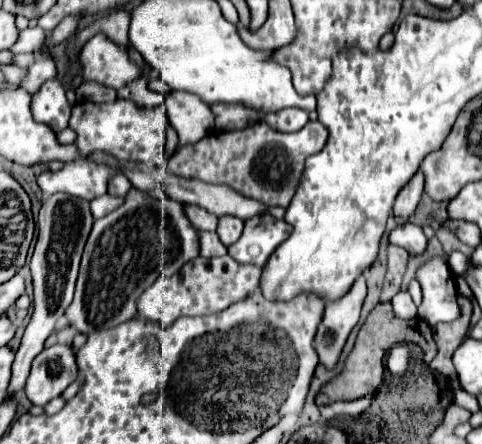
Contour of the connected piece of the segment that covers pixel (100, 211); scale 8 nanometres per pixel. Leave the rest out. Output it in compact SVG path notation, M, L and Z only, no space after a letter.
M103 194L95 200L91 200L91 212L93 212L93 218L99 218L99 216L105 216L107 212L119 208L119 204L123 204L125 198L119 198L119 196L109 196L109 194Z

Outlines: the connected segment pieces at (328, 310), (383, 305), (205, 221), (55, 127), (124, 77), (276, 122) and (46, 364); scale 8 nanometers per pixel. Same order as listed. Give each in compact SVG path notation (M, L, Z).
M359 276L359 280L355 280L351 290L343 298L325 304L325 314L315 336L315 350L319 354L319 360L327 368L335 366L349 332L359 322L359 312L365 296L365 276Z
M379 302L369 312L365 324L361 326L357 340L355 340L355 346L345 360L343 372L337 374L331 382L327 382L321 388L321 392L315 396L315 400L319 404L329 404L329 402L335 402L335 400L355 400L359 396L365 396L369 390L377 390L383 382L383 356L385 356L385 352L391 350L395 344L405 342L405 340L419 344L419 346L425 346L425 362L431 362L435 358L437 346L435 346L435 340L433 340L431 326L421 318L411 318L411 320L397 318L393 314L391 302Z
M183 206L187 210L187 218L191 218L195 228L203 228L203 230L217 230L217 216L211 216L211 212L207 212L205 208L201 210L199 206Z
M59 78L47 80L39 92L31 98L31 112L35 122L47 124L53 132L59 132L67 128L69 116L71 116L71 104L65 98L65 88L61 86Z
M105 34L93 36L83 46L79 64L83 82L99 82L115 90L139 76L139 68L129 60L127 50L111 42Z
M283 108L283 112L271 112L271 116L263 116L263 120L279 132L297 132L309 122L309 116L301 108Z
M55 344L43 348L33 360L31 374L25 384L25 394L31 404L45 406L51 398L61 396L61 392L77 378L75 352L67 344Z

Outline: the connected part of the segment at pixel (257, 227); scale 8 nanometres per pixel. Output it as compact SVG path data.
M269 214L253 216L245 222L245 230L237 244L227 246L227 254L239 264L263 266L273 250L289 238L293 226L285 220L277 220Z

